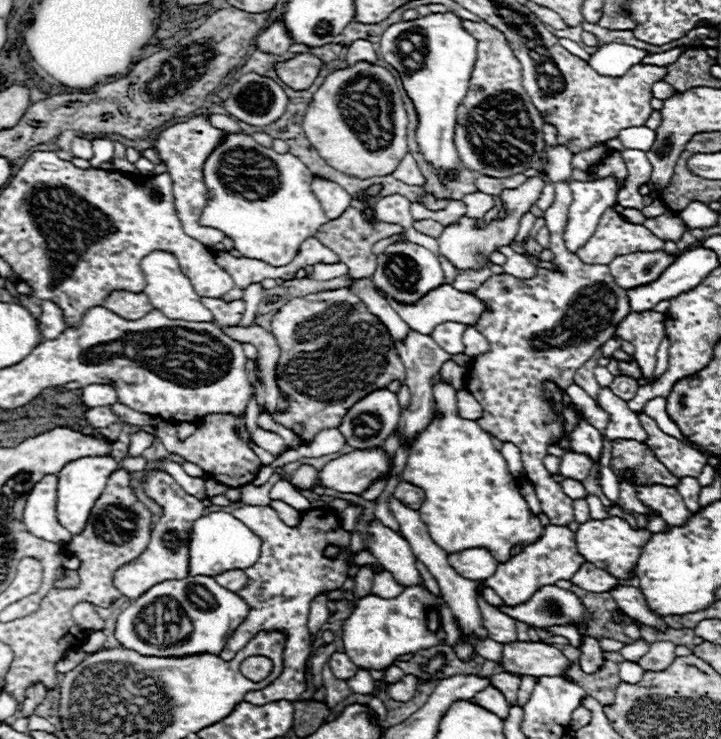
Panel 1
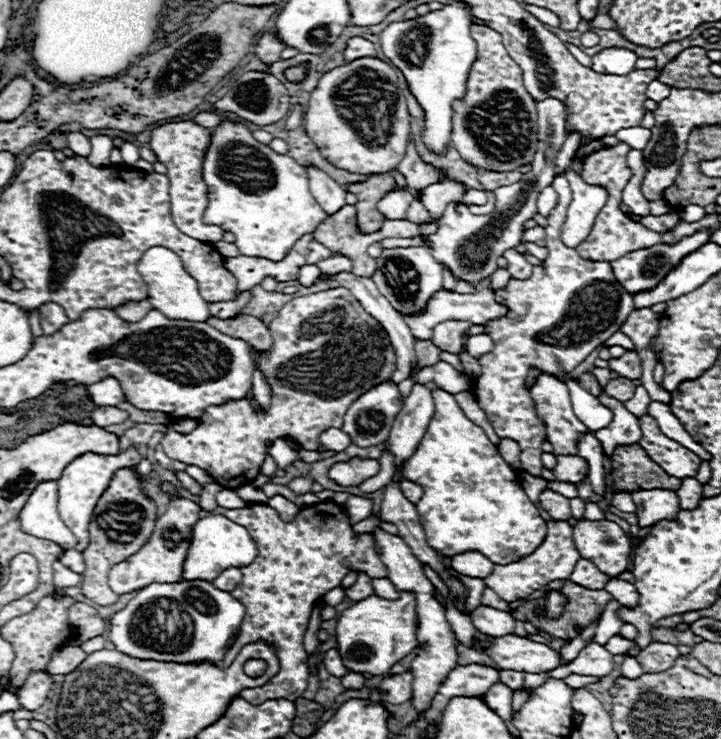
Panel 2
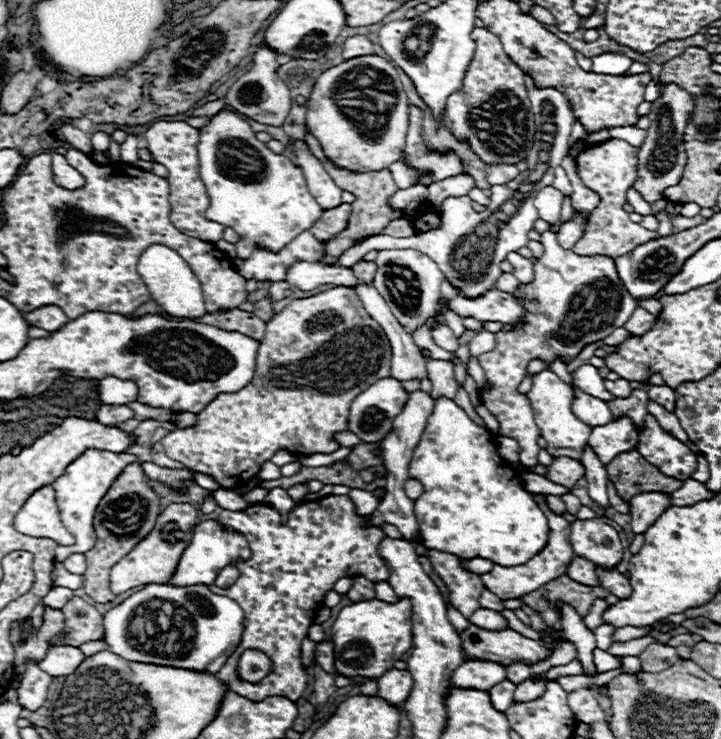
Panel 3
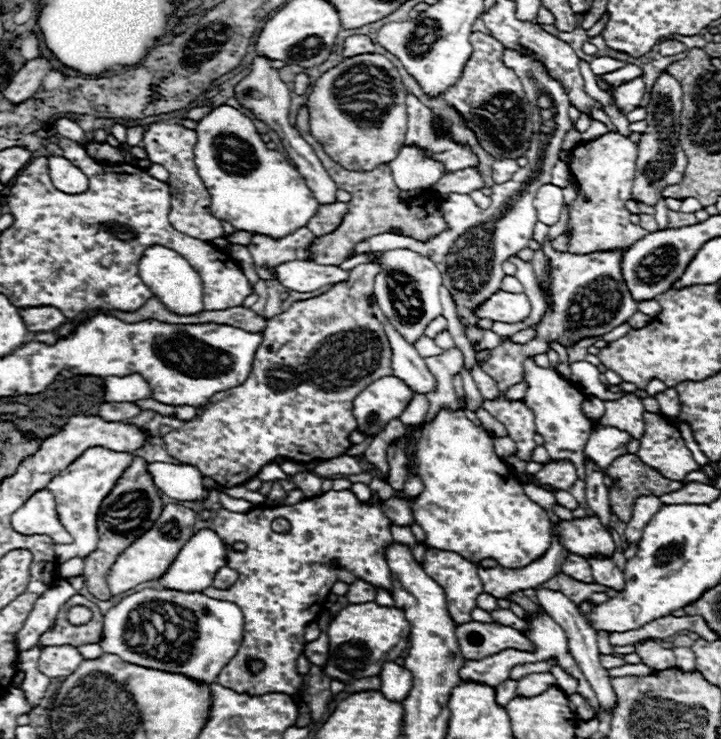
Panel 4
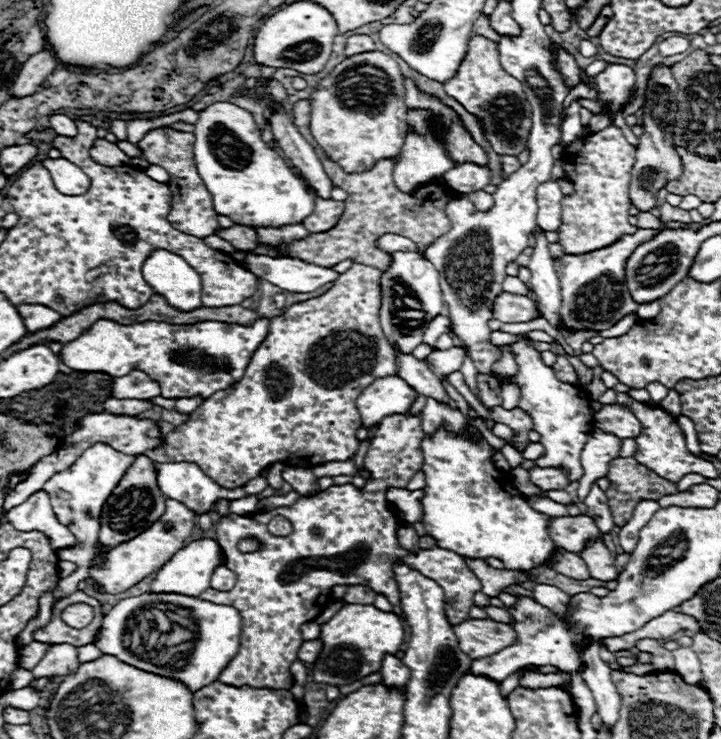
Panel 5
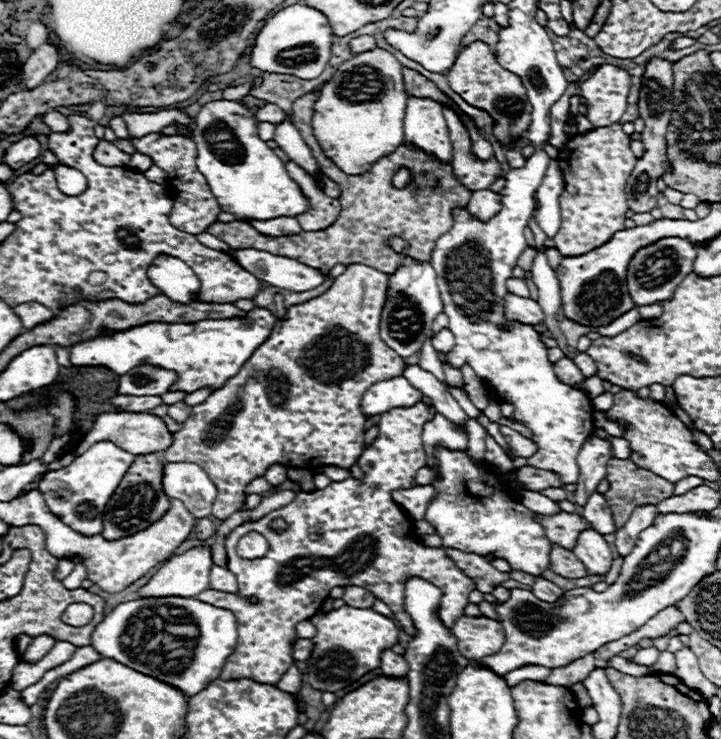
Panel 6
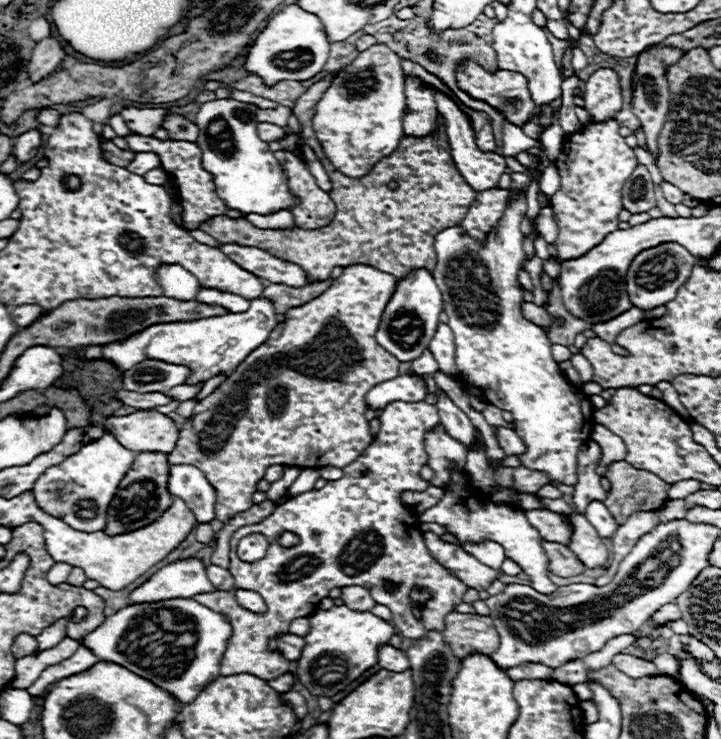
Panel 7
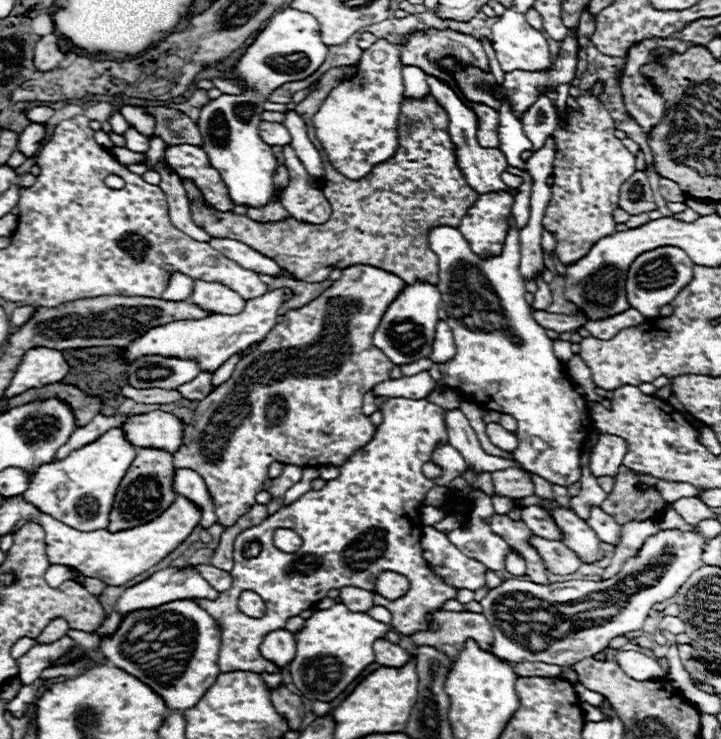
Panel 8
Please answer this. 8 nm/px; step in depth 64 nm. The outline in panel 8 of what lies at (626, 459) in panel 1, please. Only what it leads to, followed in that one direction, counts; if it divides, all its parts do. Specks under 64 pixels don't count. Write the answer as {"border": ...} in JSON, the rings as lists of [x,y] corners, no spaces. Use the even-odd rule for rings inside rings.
{"border":[[[620,466],[618,476],[614,478],[614,490],[608,494],[604,504],[600,506],[606,514],[610,514],[620,526],[630,520],[648,520],[660,518],[666,502],[654,488],[656,478],[648,474],[634,474],[626,466]],[[636,482],[646,482],[650,488],[646,492],[638,492],[634,488]]]}

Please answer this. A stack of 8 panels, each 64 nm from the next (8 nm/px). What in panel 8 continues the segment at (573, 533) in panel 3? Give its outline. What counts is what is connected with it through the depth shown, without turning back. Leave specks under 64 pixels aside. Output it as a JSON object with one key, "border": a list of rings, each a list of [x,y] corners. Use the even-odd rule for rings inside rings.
{"border":[[[528,506],[522,508],[522,516],[520,520],[536,534],[536,536],[544,536],[548,540],[562,540],[562,532],[556,528],[554,520],[548,516],[548,512],[544,512],[538,506]]]}

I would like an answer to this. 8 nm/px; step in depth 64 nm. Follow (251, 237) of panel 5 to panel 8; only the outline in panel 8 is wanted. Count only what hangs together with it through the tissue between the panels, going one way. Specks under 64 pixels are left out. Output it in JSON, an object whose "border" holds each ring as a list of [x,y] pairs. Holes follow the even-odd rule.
{"border":[[[338,66],[338,68],[330,68],[322,78],[320,78],[320,82],[318,82],[318,86],[316,86],[316,90],[314,92],[310,92],[300,104],[296,104],[296,112],[302,116],[302,120],[306,122],[306,126],[308,126],[308,136],[310,136],[310,140],[312,140],[312,144],[318,148],[318,152],[320,152],[320,156],[322,156],[322,162],[324,162],[324,188],[322,188],[322,194],[326,196],[326,200],[330,202],[330,206],[332,206],[332,214],[330,214],[330,220],[328,222],[324,222],[324,224],[308,224],[308,222],[300,222],[300,220],[296,220],[296,218],[286,218],[286,220],[280,220],[280,222],[254,222],[254,220],[250,220],[248,216],[240,216],[240,214],[232,214],[232,212],[218,212],[218,210],[214,210],[214,208],[210,208],[210,206],[206,206],[206,202],[204,202],[204,196],[200,194],[200,190],[196,188],[196,184],[194,184],[194,180],[190,180],[190,178],[184,178],[182,180],[182,186],[184,186],[184,190],[186,190],[186,196],[188,196],[188,200],[190,200],[190,212],[192,212],[192,220],[196,222],[196,226],[200,226],[200,228],[204,228],[210,236],[232,236],[232,238],[236,238],[236,240],[240,240],[240,242],[244,242],[244,244],[248,244],[250,248],[254,248],[256,252],[262,252],[264,256],[268,256],[268,258],[272,258],[272,260],[276,260],[276,264],[280,266],[280,268],[284,268],[284,270],[288,270],[288,272],[292,272],[296,278],[300,278],[300,280],[304,280],[304,282],[322,282],[322,280],[326,280],[328,278],[328,274],[334,270],[334,268],[348,268],[348,266],[354,266],[354,264],[368,264],[368,266],[376,266],[376,268],[382,268],[382,270],[388,270],[388,272],[394,272],[396,276],[400,276],[406,284],[412,284],[412,282],[428,282],[428,284],[438,284],[438,258],[436,258],[436,254],[432,254],[432,250],[430,250],[430,246],[428,246],[428,230],[432,228],[432,226],[458,226],[460,224],[460,220],[464,218],[464,214],[470,210],[470,206],[478,200],[478,194],[466,184],[466,180],[464,180],[464,176],[462,176],[462,172],[460,172],[460,168],[458,168],[458,162],[456,162],[456,148],[454,148],[454,144],[452,144],[452,140],[450,140],[450,134],[448,134],[448,114],[446,114],[446,110],[434,100],[434,96],[432,94],[426,94],[424,96],[424,100],[414,100],[414,98],[408,98],[408,96],[404,96],[402,98],[402,104],[400,104],[400,122],[398,122],[398,140],[400,140],[400,146],[398,146],[398,150],[396,150],[396,154],[392,156],[392,160],[386,160],[384,164],[376,164],[376,168],[372,168],[372,172],[366,176],[366,178],[362,178],[362,180],[348,180],[346,176],[342,176],[342,174],[338,174],[332,166],[330,166],[330,162],[328,162],[328,158],[326,158],[326,154],[324,154],[324,150],[322,150],[322,146],[320,146],[320,142],[316,140],[316,136],[314,136],[314,126],[312,126],[312,116],[318,112],[318,108],[320,108],[320,104],[326,100],[326,96],[332,92],[332,88],[336,88],[344,78],[352,78],[352,76],[356,76],[356,66]]]}

